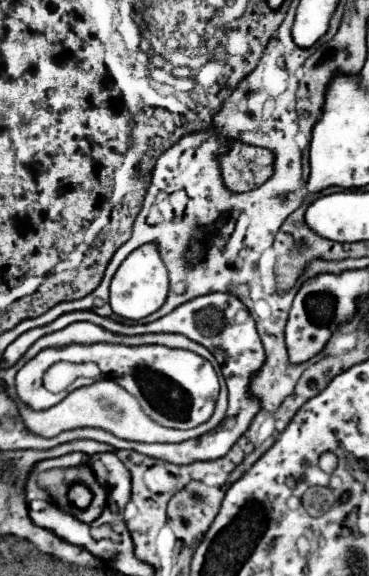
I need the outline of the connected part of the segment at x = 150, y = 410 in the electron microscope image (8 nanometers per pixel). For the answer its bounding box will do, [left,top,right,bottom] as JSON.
[16,344,220,428]

